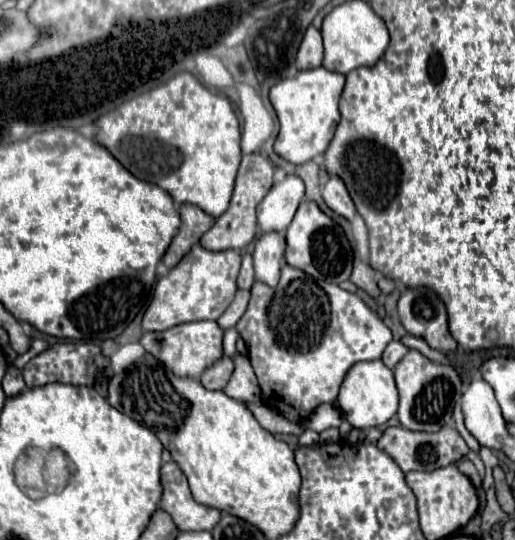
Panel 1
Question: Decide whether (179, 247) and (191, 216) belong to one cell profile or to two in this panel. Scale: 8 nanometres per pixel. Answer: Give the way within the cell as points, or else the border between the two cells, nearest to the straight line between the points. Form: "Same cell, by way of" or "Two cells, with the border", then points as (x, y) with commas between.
Same cell, by way of (189, 233)

